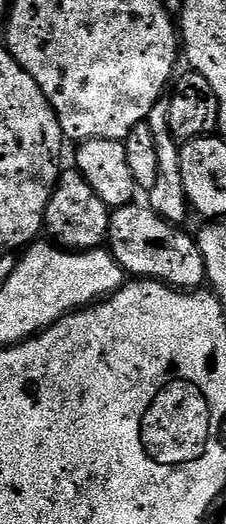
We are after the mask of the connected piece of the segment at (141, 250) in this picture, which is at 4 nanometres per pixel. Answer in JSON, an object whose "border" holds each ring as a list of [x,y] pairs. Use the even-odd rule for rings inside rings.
{"border":[[[135,202],[115,208],[110,214],[110,234],[108,237],[108,251],[116,258],[123,272],[134,278],[147,280],[161,280],[171,288],[179,290],[198,290],[207,283],[204,254],[200,254],[200,246],[193,235],[186,230],[179,230],[175,225],[168,223],[160,214],[156,214],[145,203]]]}

